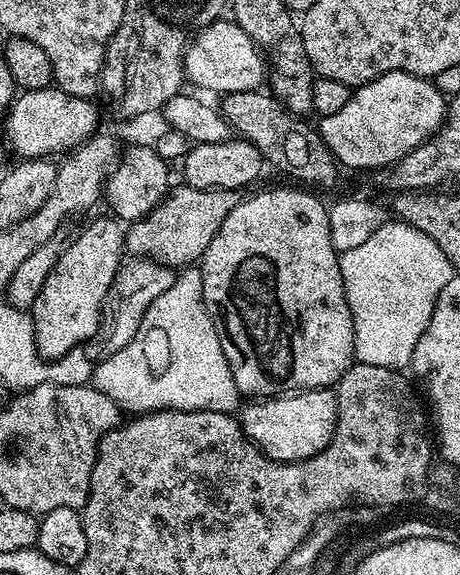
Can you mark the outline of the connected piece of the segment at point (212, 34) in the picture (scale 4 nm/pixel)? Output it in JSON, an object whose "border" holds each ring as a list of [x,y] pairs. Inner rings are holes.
{"border":[[[233,20],[222,21],[206,23],[190,39],[187,49],[183,51],[183,73],[186,81],[203,90],[216,90],[219,96],[242,90],[258,91],[265,82],[264,55],[255,41]]]}

